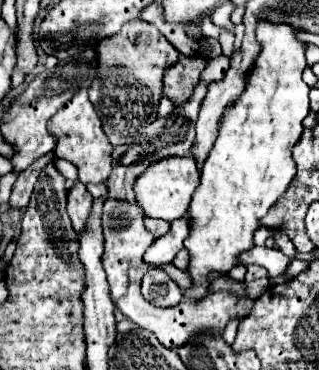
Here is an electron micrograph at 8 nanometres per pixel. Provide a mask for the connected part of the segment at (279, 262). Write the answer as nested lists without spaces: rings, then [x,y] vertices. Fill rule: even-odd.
[[[254,246],[252,250],[242,254],[242,262],[264,266],[268,270],[268,276],[276,278],[276,276],[282,276],[288,270],[292,260],[286,254],[282,254],[280,250],[266,248],[266,246]]]

